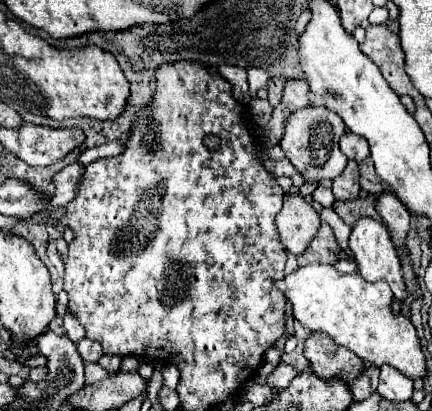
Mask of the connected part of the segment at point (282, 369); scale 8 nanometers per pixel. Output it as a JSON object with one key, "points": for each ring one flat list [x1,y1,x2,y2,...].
{"points":[[280,364,268,378,266,378,266,384,270,384,270,388,276,388,278,392,282,392,294,378,296,378,296,370,288,364]]}

